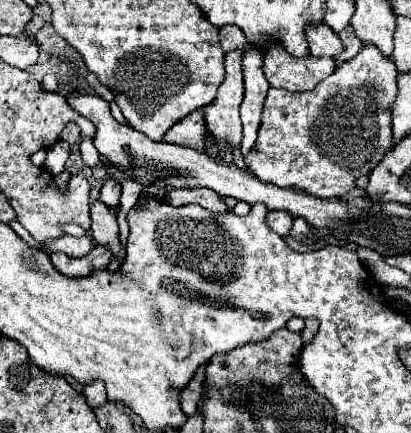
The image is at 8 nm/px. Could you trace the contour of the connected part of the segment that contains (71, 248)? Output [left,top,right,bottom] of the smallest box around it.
[49,235,91,257]

